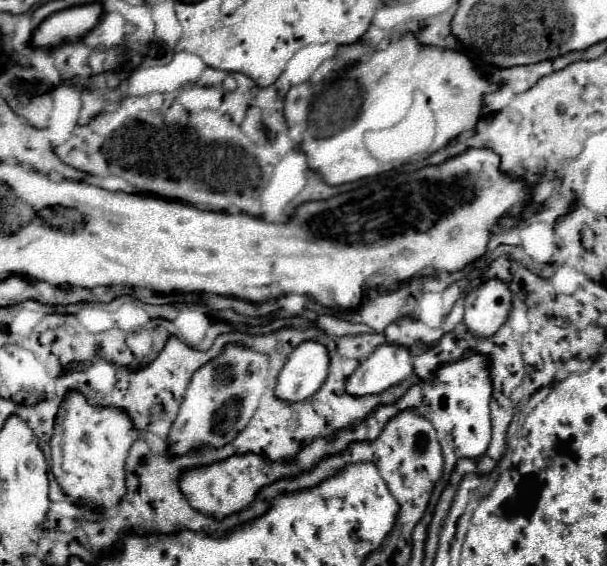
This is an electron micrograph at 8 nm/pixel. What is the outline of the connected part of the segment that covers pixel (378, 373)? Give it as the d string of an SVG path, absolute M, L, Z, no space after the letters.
M380 345L346 379L346 393L352 397L378 395L412 375L412 355L400 345Z

